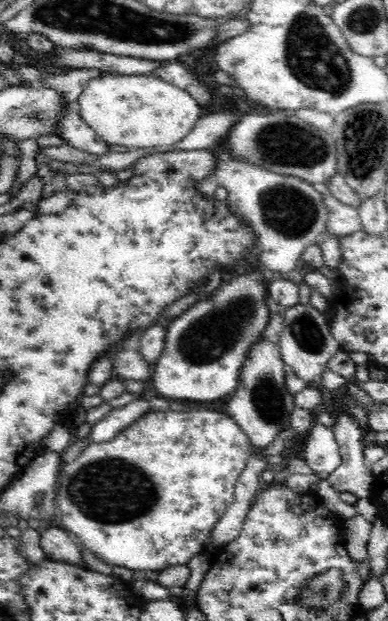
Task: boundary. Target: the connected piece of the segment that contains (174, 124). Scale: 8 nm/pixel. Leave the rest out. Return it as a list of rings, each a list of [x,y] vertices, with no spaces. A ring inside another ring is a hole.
[[[108,74],[97,77],[84,85],[78,101],[81,117],[102,140],[131,149],[184,142],[201,113],[200,104],[188,91],[154,76]]]

